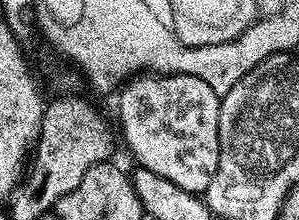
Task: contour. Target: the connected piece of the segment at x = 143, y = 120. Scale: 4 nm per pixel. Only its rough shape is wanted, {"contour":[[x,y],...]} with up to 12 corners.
{"contour":[[135,74],[118,89],[138,167],[206,193],[220,97],[201,78]]}

